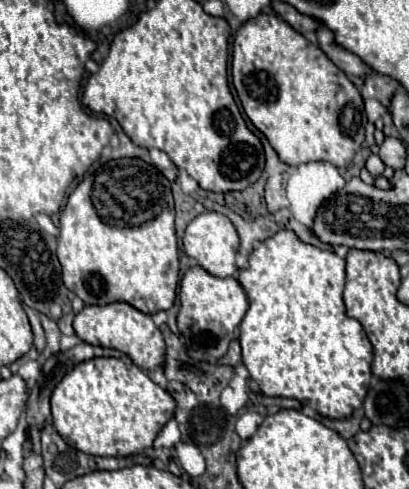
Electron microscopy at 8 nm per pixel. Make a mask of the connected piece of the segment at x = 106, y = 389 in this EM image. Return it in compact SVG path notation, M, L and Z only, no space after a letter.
M92 358L76 364L54 388L52 420L58 434L90 456L130 456L152 446L160 428L174 416L176 402L126 358Z

